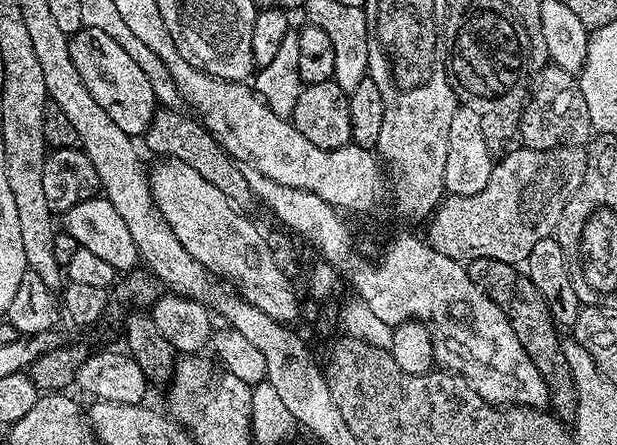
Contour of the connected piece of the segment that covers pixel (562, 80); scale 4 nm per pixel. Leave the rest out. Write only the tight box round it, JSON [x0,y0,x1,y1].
[520,65,594,151]

